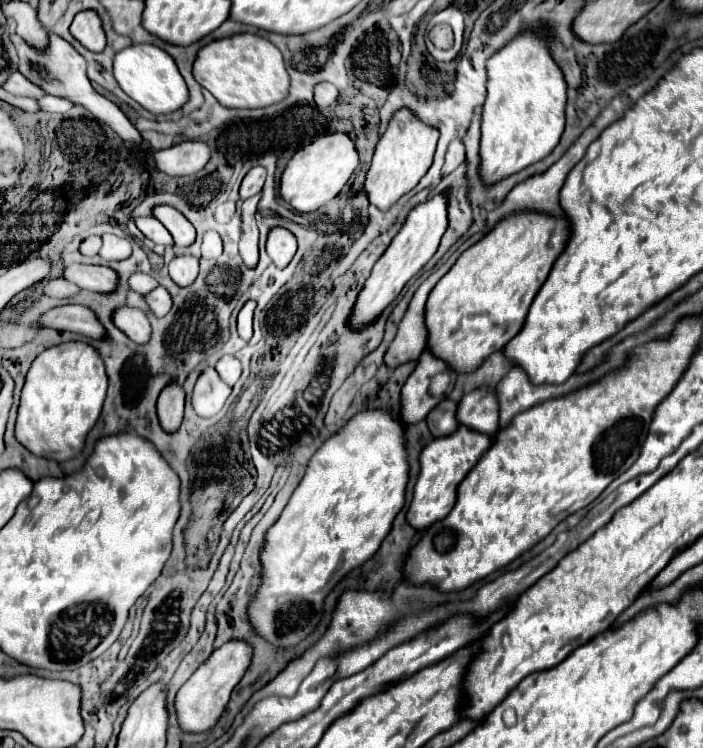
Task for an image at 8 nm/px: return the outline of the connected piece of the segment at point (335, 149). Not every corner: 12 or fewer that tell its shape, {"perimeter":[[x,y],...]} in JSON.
{"perimeter":[[348,134],[320,136],[292,156],[280,194],[314,212],[344,188],[358,152]]}

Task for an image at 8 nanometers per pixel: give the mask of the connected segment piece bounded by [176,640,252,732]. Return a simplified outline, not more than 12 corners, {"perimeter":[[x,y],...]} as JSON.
{"perimeter":[[228,640],[176,694],[182,730],[204,732],[224,712],[252,660]]}

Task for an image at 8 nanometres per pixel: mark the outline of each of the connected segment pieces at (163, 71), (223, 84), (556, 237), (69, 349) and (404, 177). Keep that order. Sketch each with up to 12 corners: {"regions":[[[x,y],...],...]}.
{"regions":[[[152,44],[116,54],[122,90],[154,114],[188,102],[174,58]],[[256,34],[204,46],[194,78],[228,108],[282,102],[290,76]],[[516,210],[426,302],[428,346],[458,374],[524,326],[570,238]],[[64,342],[32,362],[18,442],[74,458],[108,376],[94,346]],[[394,112],[366,176],[388,210],[428,172],[438,130]]]}

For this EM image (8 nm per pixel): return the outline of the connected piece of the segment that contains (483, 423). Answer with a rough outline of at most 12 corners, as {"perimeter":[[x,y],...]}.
{"perimeter":[[476,388],[458,404],[458,422],[494,434],[498,398]]}

